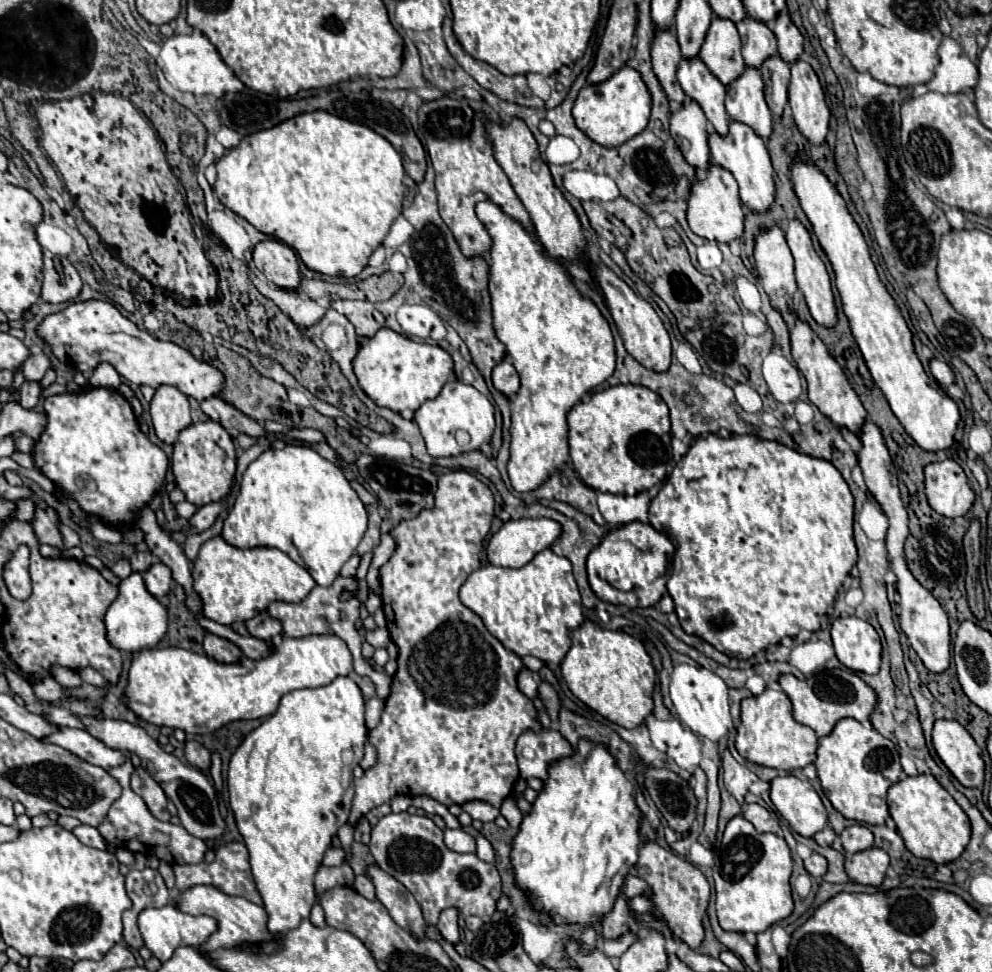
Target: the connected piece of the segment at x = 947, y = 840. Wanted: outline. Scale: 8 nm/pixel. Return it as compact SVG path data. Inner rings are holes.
M918 774L914 778L902 776L888 790L890 816L896 822L898 834L904 838L906 848L916 858L926 858L936 864L948 864L962 856L970 842L972 824L958 802L940 786L930 774Z

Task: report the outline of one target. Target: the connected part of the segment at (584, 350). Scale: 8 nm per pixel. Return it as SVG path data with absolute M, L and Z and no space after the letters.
M488 200L476 204L476 214L492 236L488 288L494 328L522 384L512 398L508 476L516 492L530 492L568 464L566 414L584 394L612 376L614 340L600 310L580 296L556 260L542 256L530 232Z

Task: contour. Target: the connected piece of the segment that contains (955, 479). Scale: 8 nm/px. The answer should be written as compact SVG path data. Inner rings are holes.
M952 458L928 464L924 468L924 476L928 504L938 514L956 518L964 516L970 510L974 502L974 492L968 484L964 470Z

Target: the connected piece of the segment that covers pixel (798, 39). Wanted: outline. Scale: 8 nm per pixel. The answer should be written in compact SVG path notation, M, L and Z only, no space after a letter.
M780 12L776 16L776 20L770 22L772 32L776 34L778 40L778 54L786 60L786 62L794 62L798 60L798 56L802 54L802 34L800 30L794 26L792 18L788 12Z

